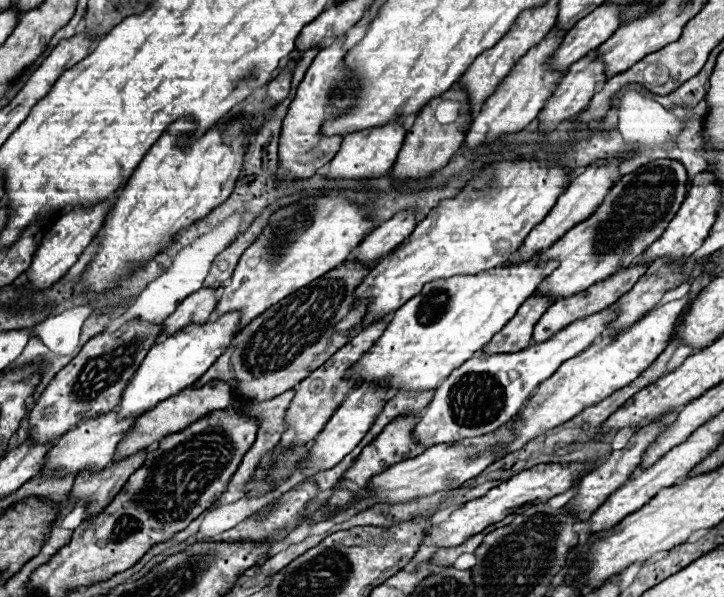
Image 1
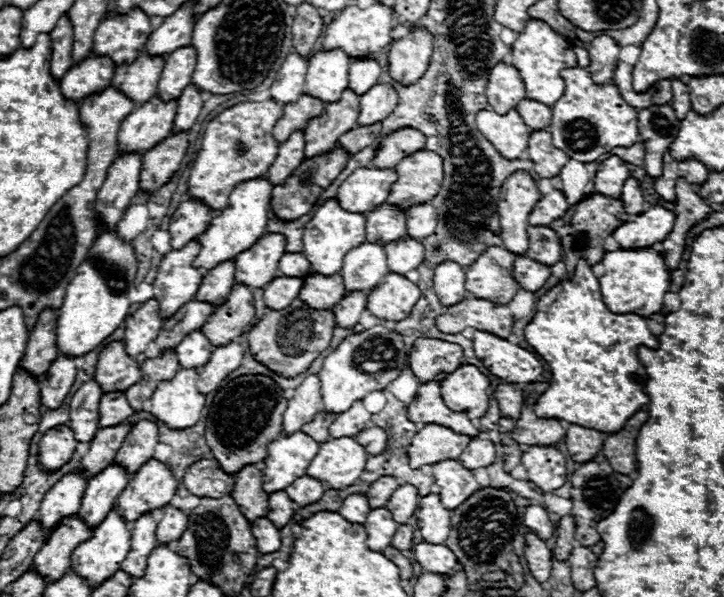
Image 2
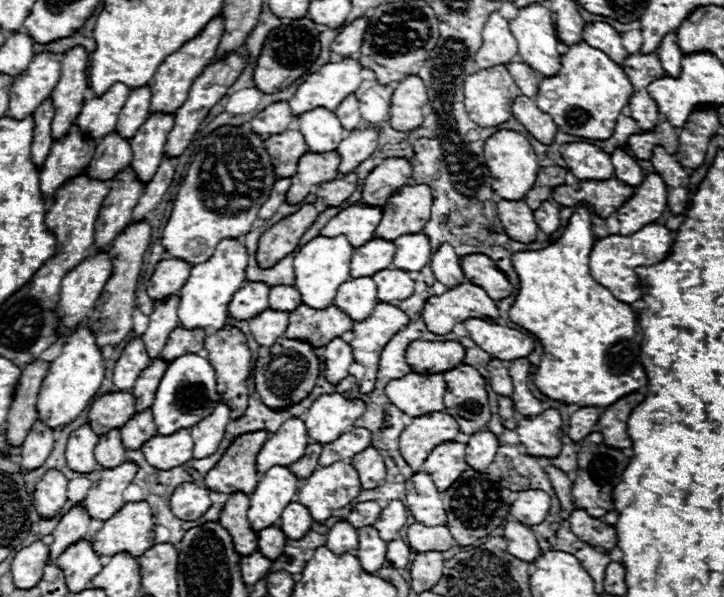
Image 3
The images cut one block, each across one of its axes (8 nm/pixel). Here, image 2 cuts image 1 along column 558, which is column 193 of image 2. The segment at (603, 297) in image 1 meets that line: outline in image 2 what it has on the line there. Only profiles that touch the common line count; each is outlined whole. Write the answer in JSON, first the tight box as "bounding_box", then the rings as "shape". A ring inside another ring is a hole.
{"bounding_box":[158,300,214,348],"shape":[[[190,300],[190,304],[184,304],[174,316],[164,320],[162,332],[158,334],[158,348],[176,348],[176,344],[182,342],[184,336],[188,336],[194,330],[200,330],[208,316],[214,312],[214,306],[210,302],[200,302],[200,300]]]}

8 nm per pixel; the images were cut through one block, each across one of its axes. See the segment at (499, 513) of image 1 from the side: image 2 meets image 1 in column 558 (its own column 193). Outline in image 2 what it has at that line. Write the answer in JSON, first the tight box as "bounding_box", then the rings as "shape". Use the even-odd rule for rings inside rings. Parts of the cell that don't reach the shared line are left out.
{"bounding_box":[184,458,234,498],"shape":[[[202,458],[184,474],[184,486],[200,498],[222,498],[232,492],[234,482],[234,474],[224,472],[216,458]]]}

